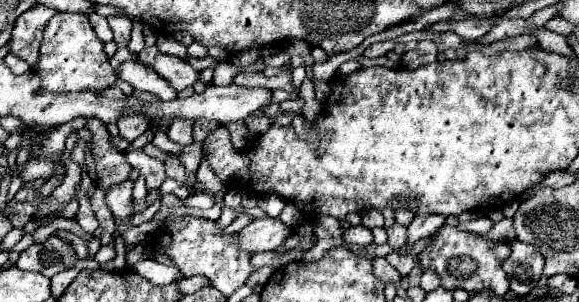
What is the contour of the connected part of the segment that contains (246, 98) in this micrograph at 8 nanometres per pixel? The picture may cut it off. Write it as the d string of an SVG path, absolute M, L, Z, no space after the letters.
M208 84L206 92L202 94L194 94L192 98L186 100L170 100L170 102L154 102L154 104L146 104L146 116L148 118L164 118L164 116L172 116L172 118L210 118L210 120L218 120L220 124L224 122L232 122L232 120L246 120L252 112L268 106L272 102L272 90L266 88L242 88L236 84L228 84L228 86L214 86Z

